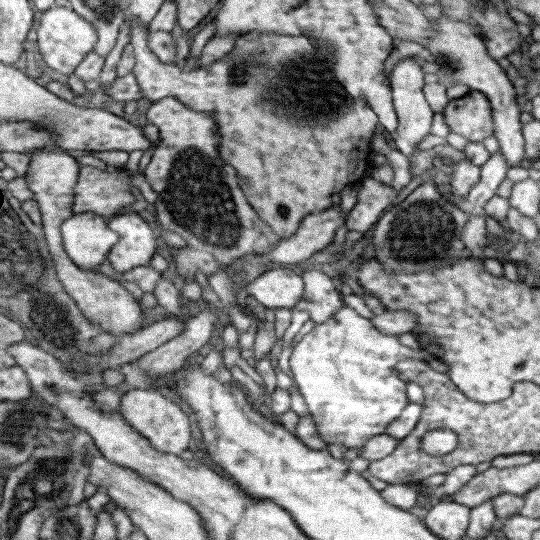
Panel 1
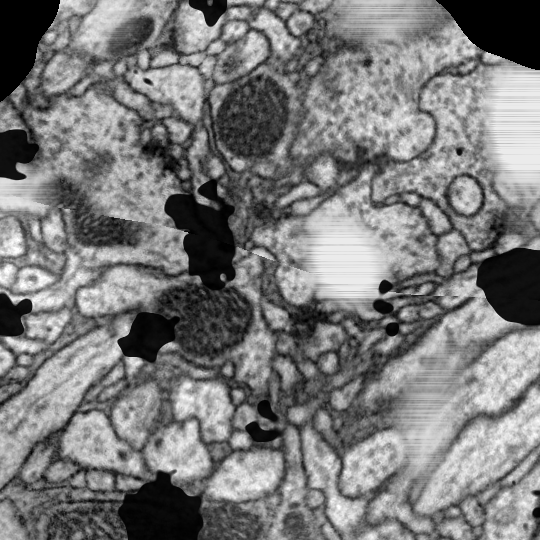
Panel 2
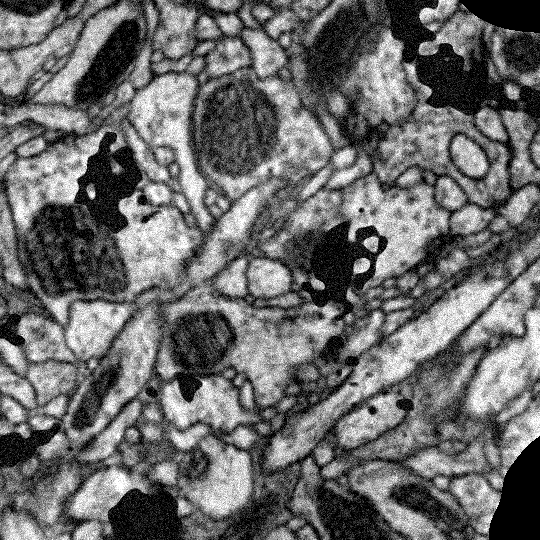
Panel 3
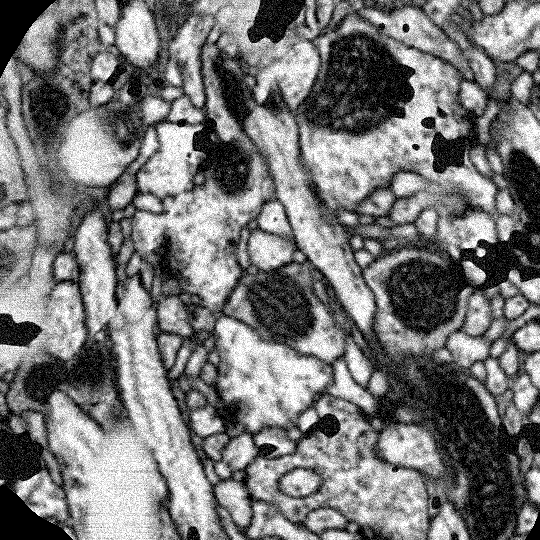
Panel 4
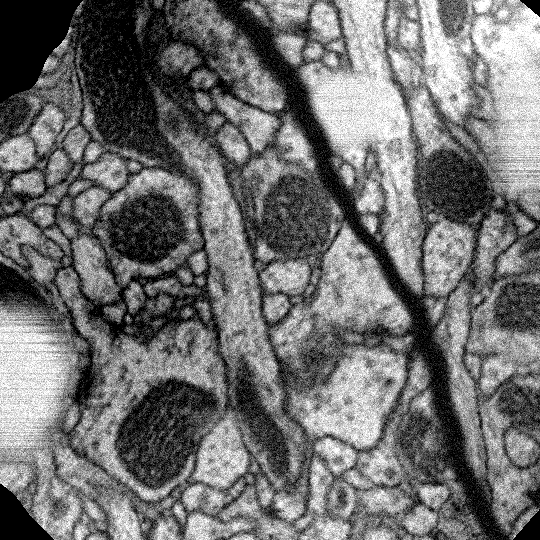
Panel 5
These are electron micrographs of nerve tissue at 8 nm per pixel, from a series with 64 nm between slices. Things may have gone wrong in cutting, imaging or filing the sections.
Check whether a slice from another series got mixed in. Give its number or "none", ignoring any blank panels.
none

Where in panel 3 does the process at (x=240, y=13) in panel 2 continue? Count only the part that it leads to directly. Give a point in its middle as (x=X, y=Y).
(x=232, y=25)

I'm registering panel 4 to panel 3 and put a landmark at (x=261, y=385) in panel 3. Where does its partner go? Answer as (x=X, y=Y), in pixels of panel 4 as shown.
(x=155, y=222)

